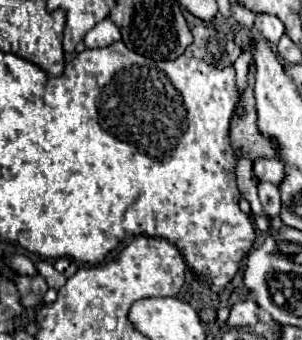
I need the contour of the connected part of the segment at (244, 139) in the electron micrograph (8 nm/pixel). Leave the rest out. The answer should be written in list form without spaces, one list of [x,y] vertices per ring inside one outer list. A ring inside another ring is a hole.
[[[249,68],[249,86],[243,94],[243,100],[239,102],[239,106],[245,106],[247,114],[243,118],[233,116],[231,144],[233,144],[235,152],[239,152],[243,156],[249,156],[251,160],[255,160],[259,156],[277,158],[275,156],[275,146],[271,144],[271,140],[263,140],[263,136],[259,136],[259,132],[255,128],[255,102],[253,102],[251,84],[253,84],[253,68]]]

